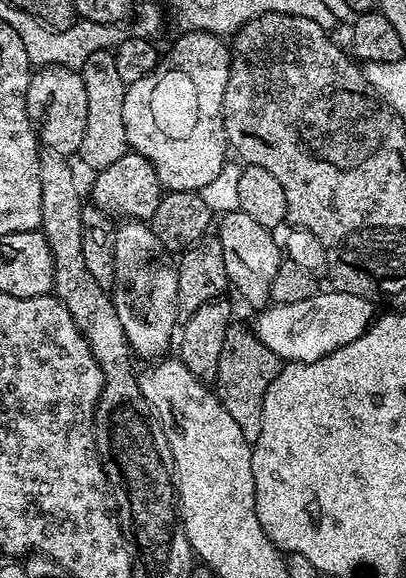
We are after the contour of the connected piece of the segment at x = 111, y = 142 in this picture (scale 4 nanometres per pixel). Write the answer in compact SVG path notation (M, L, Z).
M110 50L92 52L88 60L84 60L80 71L84 80L84 92L88 92L88 128L84 128L84 140L80 151L80 159L86 166L91 166L91 171L97 172L108 168L115 160L120 160L128 152L126 133L124 132L124 92L128 83L120 80L120 72L116 72L116 60Z

